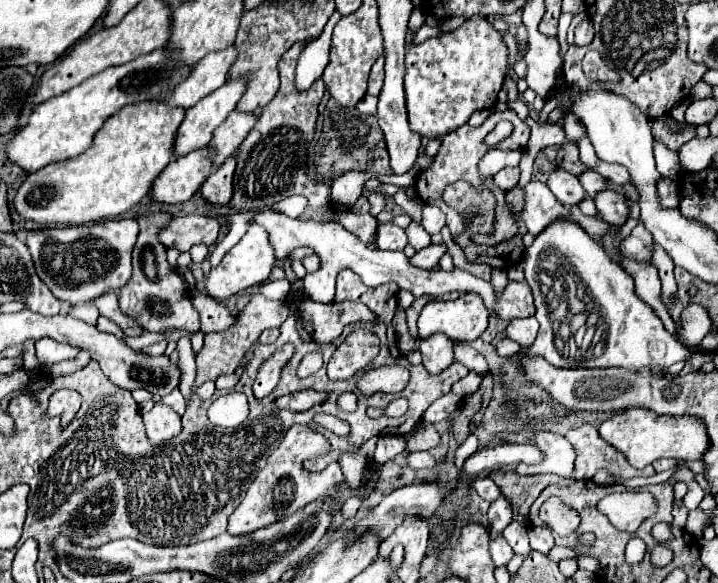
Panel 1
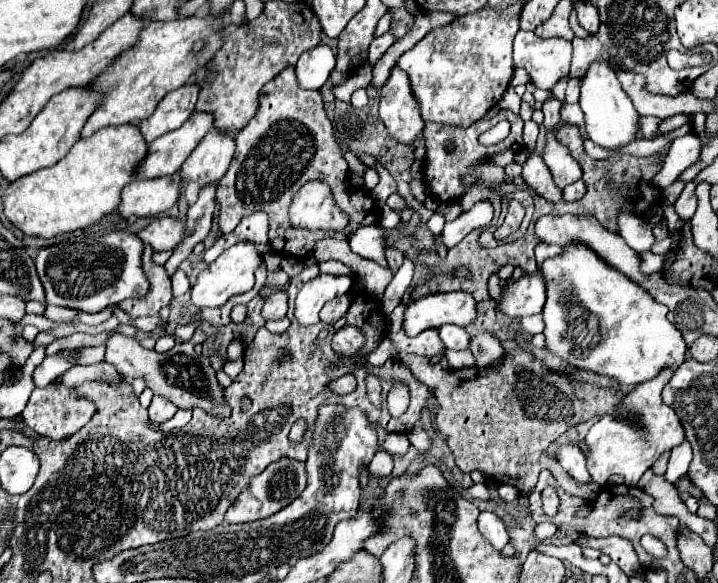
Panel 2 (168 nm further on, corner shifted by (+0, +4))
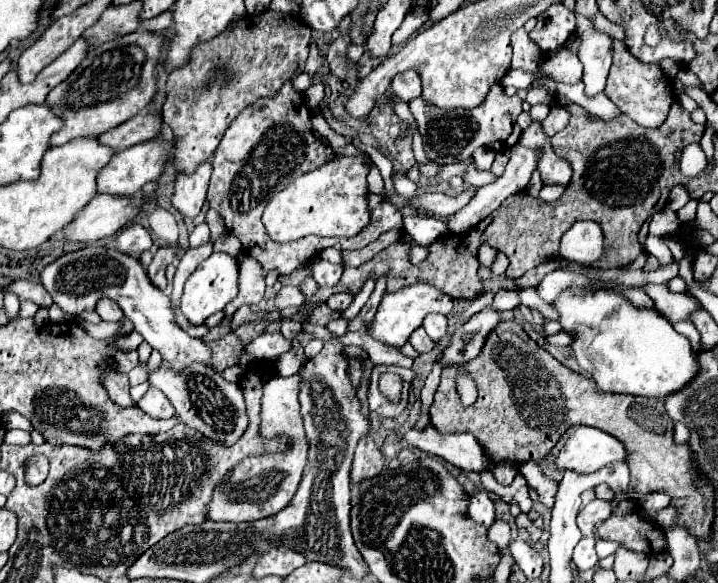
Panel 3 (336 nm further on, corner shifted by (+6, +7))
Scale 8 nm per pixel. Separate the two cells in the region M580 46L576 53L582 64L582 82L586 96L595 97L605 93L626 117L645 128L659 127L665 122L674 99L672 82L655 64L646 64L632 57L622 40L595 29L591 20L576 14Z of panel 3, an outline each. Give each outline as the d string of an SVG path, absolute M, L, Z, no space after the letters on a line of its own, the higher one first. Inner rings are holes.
M576 14L580 46L576 53L582 64L582 82L586 96L604 93L612 64L612 38L595 29L591 20Z
M612 38L612 64L608 73L605 95L626 117L645 128L659 127L665 122L674 99L672 82L655 64L646 64L632 57L622 40Z

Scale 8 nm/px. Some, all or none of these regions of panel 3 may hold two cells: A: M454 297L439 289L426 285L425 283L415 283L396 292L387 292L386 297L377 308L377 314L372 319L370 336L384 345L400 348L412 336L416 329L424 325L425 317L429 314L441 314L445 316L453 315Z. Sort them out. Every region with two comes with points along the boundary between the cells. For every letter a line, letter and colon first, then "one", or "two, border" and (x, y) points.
A: one

